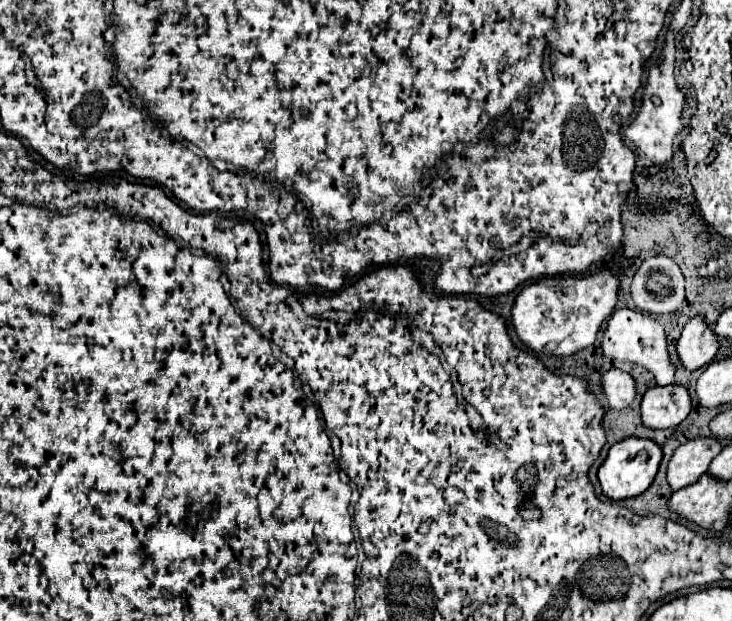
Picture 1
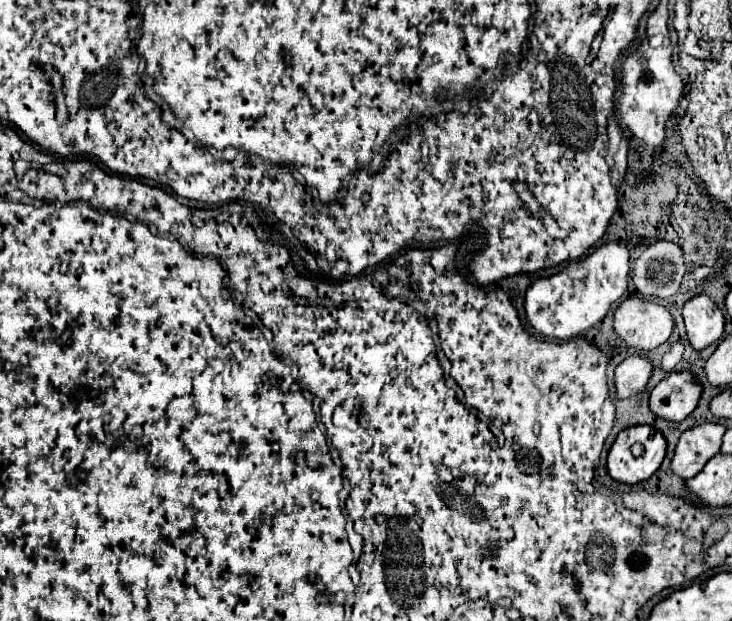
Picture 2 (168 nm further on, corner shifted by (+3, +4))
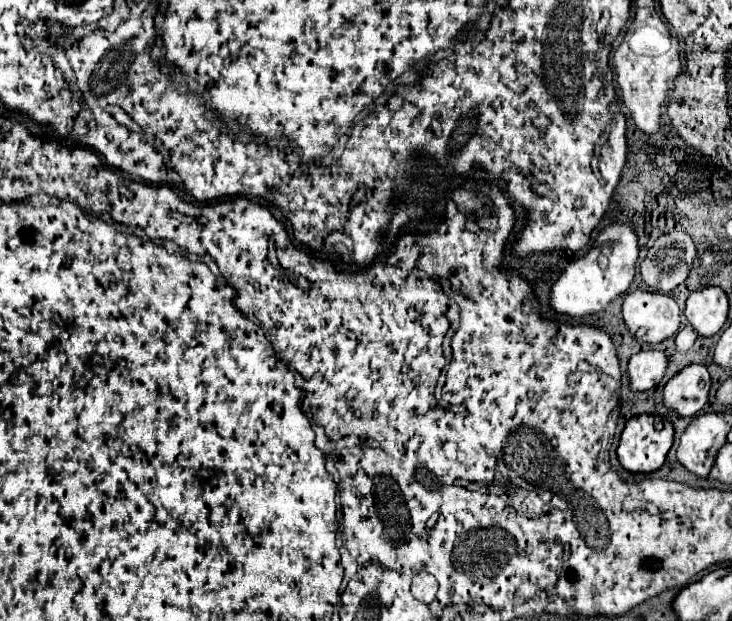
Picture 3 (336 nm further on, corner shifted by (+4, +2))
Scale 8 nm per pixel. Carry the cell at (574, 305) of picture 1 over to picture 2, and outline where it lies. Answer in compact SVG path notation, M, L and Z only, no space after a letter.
M607 242L583 260L571 262L563 272L549 278L535 280L525 294L527 324L543 338L567 342L583 336L591 326L601 322L611 304L617 302L627 290L629 250L625 244Z

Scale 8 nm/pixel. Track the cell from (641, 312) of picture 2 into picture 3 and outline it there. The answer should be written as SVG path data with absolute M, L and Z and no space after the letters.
M632 290L624 298L622 314L630 334L640 344L658 344L680 330L680 310L672 296Z

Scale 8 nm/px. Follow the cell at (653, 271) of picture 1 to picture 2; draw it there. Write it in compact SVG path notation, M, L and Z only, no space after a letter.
M659 240L651 244L635 262L631 278L635 292L645 298L671 298L685 274L681 248L673 242Z

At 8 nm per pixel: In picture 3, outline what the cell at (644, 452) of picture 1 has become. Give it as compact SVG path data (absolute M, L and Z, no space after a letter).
M638 414L626 422L620 438L618 458L630 472L658 470L674 440L674 426L670 420L656 414Z

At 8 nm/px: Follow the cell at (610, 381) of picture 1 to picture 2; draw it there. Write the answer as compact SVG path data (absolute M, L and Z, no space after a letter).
M631 356L615 368L617 398L629 398L645 390L651 376L651 362L641 356Z

